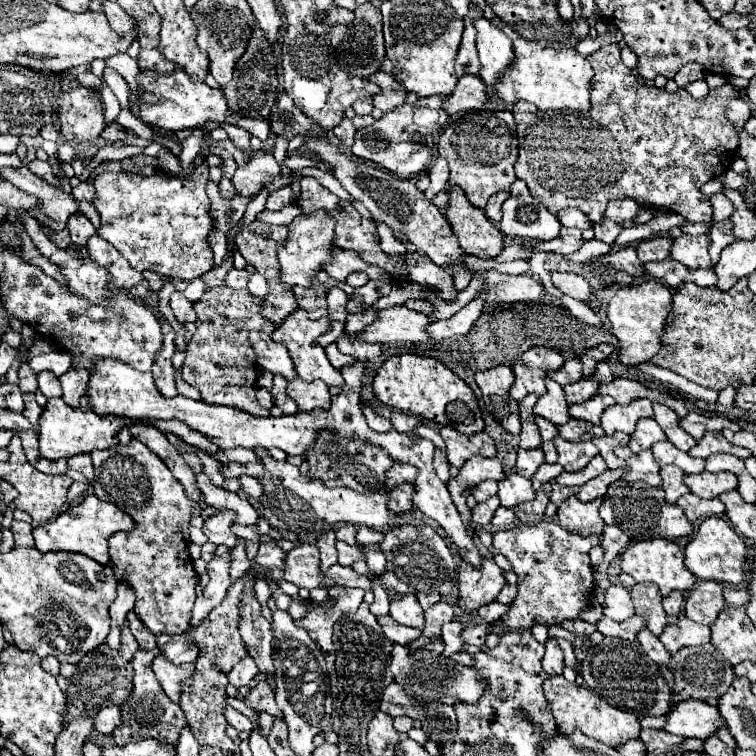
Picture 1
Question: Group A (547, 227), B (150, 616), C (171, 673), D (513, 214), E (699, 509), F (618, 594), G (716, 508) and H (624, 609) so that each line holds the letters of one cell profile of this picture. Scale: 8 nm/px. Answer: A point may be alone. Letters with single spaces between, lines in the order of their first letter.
A D
B
C
E G
F H

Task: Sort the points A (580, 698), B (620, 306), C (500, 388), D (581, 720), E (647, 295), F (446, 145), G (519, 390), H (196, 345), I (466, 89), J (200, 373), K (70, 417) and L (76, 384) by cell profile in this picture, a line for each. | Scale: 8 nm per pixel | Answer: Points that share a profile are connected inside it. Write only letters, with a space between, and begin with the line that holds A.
A D
B E
C
F
G
H J
I
K
L

